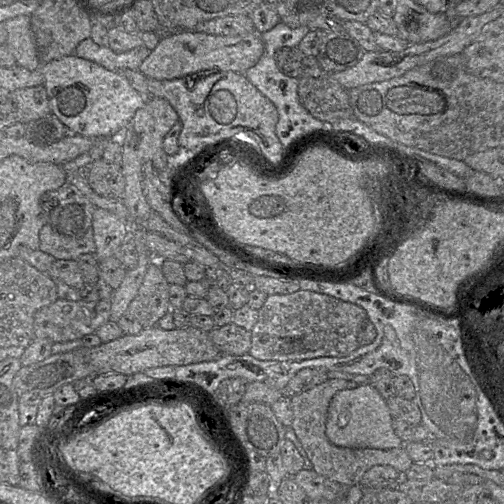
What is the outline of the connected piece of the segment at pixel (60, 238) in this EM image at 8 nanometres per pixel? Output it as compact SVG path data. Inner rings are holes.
M48 223L39 233L40 250L51 255L55 260L76 260L85 253L95 253L93 228L80 238L72 238L58 233Z

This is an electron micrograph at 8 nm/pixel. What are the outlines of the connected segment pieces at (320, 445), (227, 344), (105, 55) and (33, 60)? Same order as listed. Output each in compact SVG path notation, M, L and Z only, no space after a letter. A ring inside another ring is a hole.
M328 379L309 390L291 396L293 419L290 427L311 461L312 469L319 475L346 486L359 484L364 473L375 465L390 465L404 474L414 463L403 446L391 449L346 448L336 446L329 441L325 430L331 399L337 392L358 385L360 384L354 381Z
M233 323L215 327L209 333L211 341L220 355L240 356L247 354L251 347L251 333Z
M90 38L80 42L72 55L94 62L110 71L138 70L143 62L138 49L116 53L108 47L95 44Z
M20 15L4 22L7 32L5 46L14 57L15 64L29 71L41 66L37 55L30 16Z

